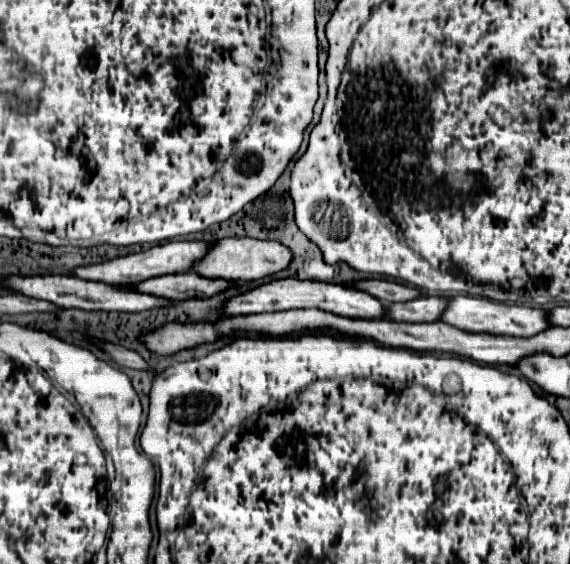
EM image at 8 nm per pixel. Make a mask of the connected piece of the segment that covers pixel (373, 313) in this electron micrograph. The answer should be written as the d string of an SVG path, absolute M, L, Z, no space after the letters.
M278 279L254 291L242 293L226 305L226 313L228 315L250 315L250 313L308 309L308 307L322 309L322 311L342 315L342 317L350 317L350 319L384 319L386 317L386 305L378 301L376 297L368 295L366 291L360 291L348 285L334 285L334 283L322 283L322 281L312 283L312 281L298 281L298 279Z

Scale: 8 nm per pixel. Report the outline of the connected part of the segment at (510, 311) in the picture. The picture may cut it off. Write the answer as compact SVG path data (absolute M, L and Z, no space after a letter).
M454 295L450 297L448 309L442 315L442 321L464 329L472 333L494 333L494 335L516 335L516 337L532 337L540 331L546 331L550 325L548 321L548 311L544 309L534 309L534 307L520 307L520 305L504 305L496 303L490 299L480 299L480 297L468 297L468 295Z

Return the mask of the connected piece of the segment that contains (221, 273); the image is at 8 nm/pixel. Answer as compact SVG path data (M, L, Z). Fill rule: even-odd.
M222 239L212 247L212 253L196 263L194 271L210 279L228 279L228 281L254 281L268 275L284 271L292 263L292 251L278 241L260 241L260 239Z

